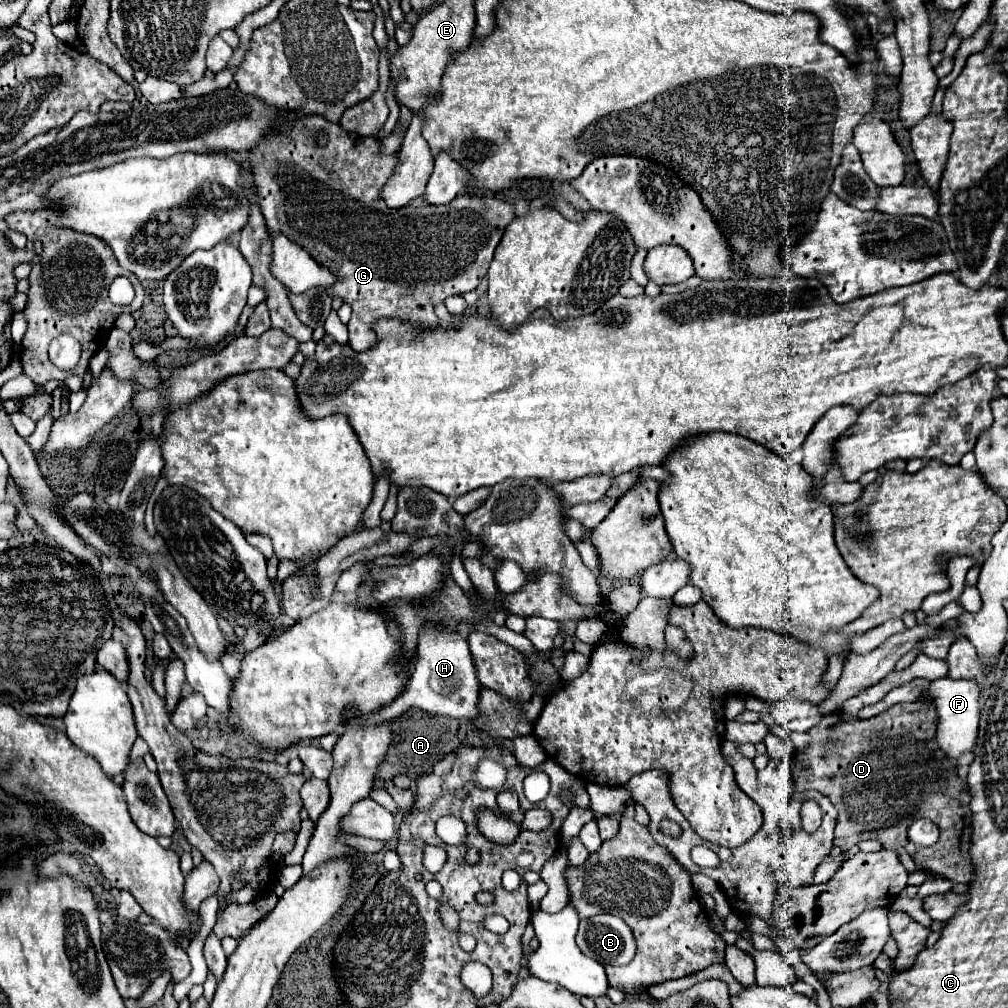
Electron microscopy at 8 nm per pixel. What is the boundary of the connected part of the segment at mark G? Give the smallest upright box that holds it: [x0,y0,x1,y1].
[250,115,516,351]

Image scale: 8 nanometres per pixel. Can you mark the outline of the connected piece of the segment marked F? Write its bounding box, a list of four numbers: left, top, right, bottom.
[928,677,982,761]

